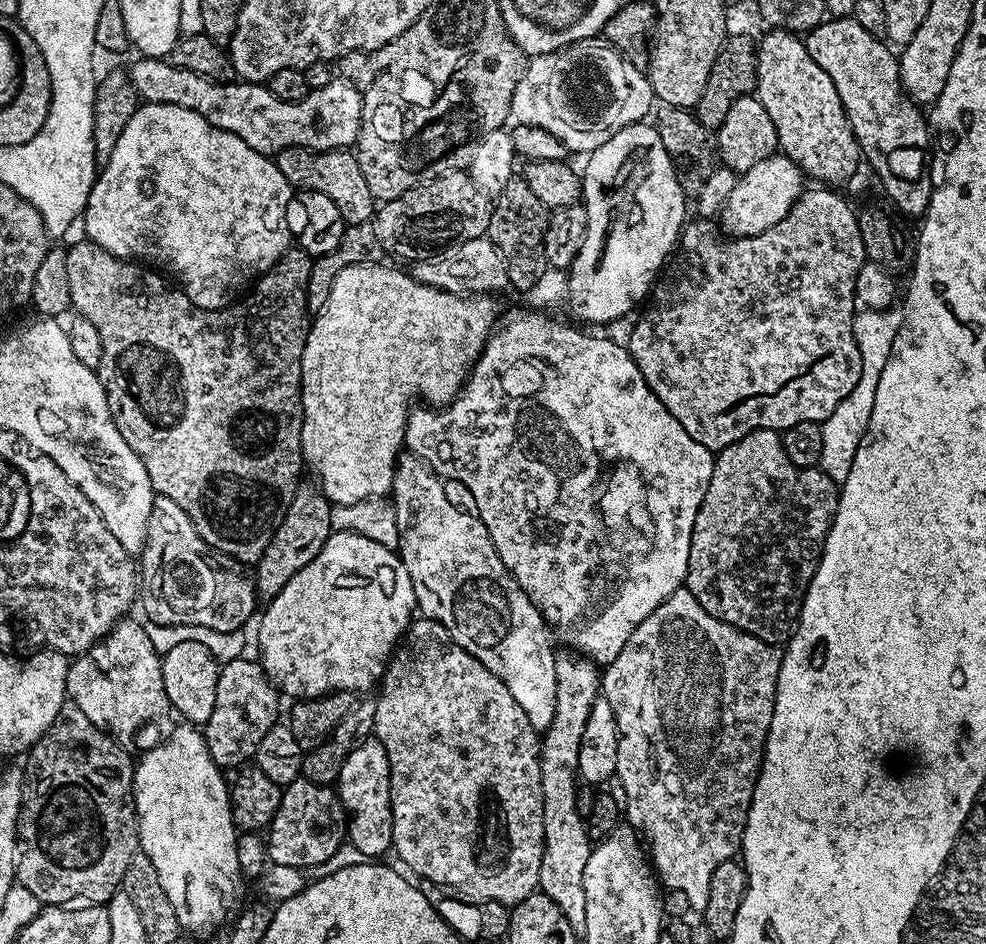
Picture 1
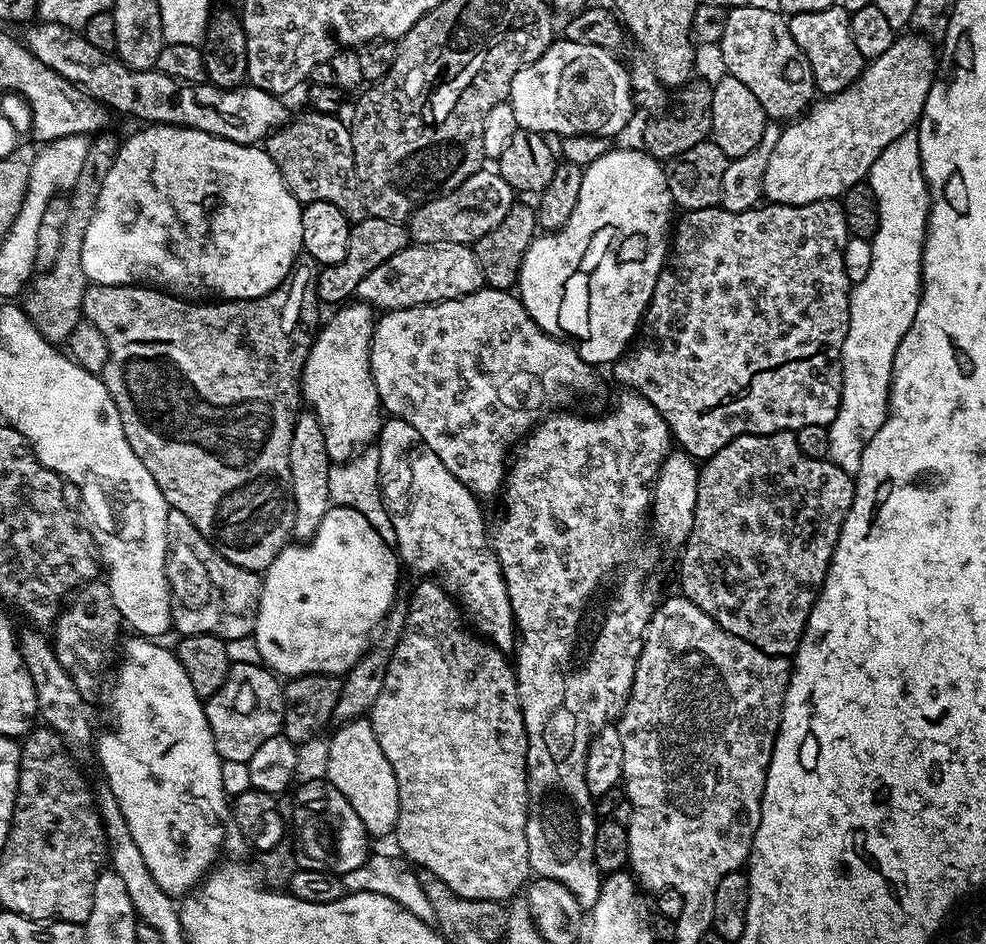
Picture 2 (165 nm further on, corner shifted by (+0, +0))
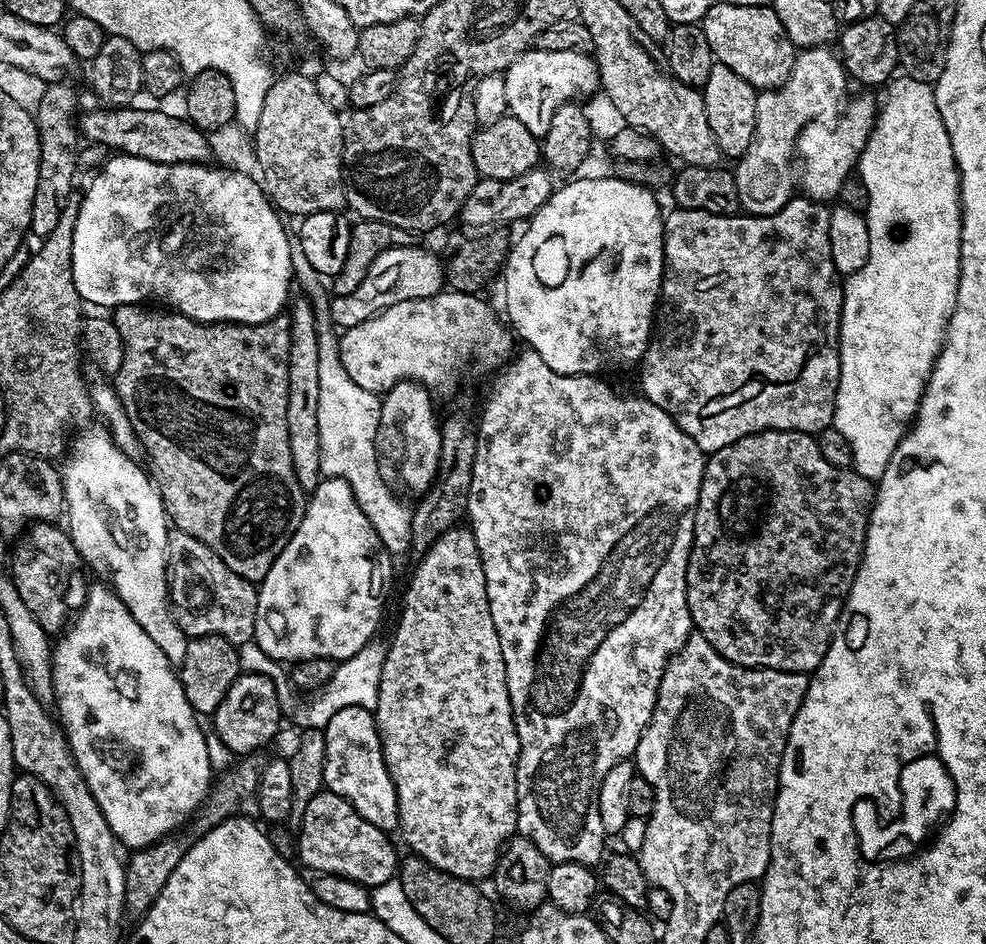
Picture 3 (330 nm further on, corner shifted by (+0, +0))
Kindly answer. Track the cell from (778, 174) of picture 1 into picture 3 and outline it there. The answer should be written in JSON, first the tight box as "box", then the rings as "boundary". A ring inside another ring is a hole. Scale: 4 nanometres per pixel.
{"box":[795,96,877,202],"boundary":[[[856,96],[843,105],[840,117],[833,124],[823,119],[814,120],[802,129],[796,139],[795,159],[798,161],[798,188],[805,197],[817,202],[828,202],[839,197],[842,182],[853,175],[859,165],[860,155],[876,124],[877,101],[868,96]]]}

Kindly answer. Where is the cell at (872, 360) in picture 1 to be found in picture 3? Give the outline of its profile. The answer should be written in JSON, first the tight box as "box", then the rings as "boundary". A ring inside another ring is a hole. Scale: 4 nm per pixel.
{"box":[832,74,962,482],"boundary":[[[900,74],[887,85],[886,91],[888,93],[885,94],[884,101],[882,99],[879,101],[876,124],[862,150],[858,165],[858,175],[868,191],[866,219],[870,230],[870,258],[866,258],[866,266],[862,266],[862,270],[851,273],[843,281],[844,305],[840,319],[840,381],[836,391],[836,409],[832,415],[833,425],[841,432],[842,437],[846,438],[852,451],[851,467],[859,476],[873,482],[879,481],[898,442],[903,440],[905,432],[909,431],[916,412],[920,409],[924,387],[928,385],[930,374],[936,366],[936,355],[940,353],[940,347],[944,344],[944,331],[948,328],[948,320],[952,316],[958,294],[960,231],[962,230],[960,172],[956,169],[954,150],[950,146],[950,134],[946,134],[946,126],[942,126],[942,114],[938,114],[935,87],[926,82],[918,82],[907,74]]]}

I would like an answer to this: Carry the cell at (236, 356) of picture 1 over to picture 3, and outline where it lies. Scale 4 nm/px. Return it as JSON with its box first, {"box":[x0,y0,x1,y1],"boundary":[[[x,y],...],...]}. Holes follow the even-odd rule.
{"box":[110,304,306,582],"boundary":[[[123,304],[111,313],[110,318],[114,326],[118,326],[118,334],[122,334],[124,343],[122,366],[114,374],[114,387],[126,410],[126,418],[130,418],[130,426],[134,426],[136,436],[140,439],[142,452],[148,455],[148,460],[152,463],[154,483],[164,500],[164,510],[175,528],[210,546],[210,550],[214,550],[214,554],[218,554],[218,558],[222,558],[222,562],[226,562],[226,566],[230,566],[234,574],[253,582],[264,580],[278,554],[282,554],[286,542],[290,542],[290,538],[298,530],[298,522],[302,522],[306,503],[306,493],[294,474],[294,462],[290,458],[290,434],[286,430],[289,317],[281,314],[261,324],[199,324],[197,320],[191,320],[189,316],[175,310],[151,312],[148,308],[151,307],[144,304]]]}

